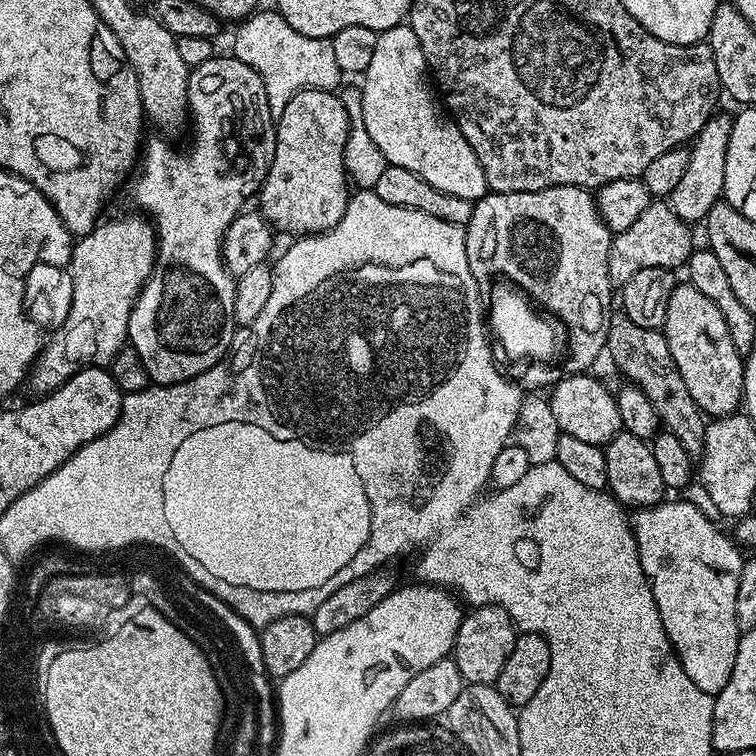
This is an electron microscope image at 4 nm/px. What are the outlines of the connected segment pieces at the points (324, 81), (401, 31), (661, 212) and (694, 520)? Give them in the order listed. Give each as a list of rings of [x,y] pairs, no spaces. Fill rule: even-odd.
[[[257,10],[237,28],[240,29],[232,40],[231,55],[249,64],[260,75],[273,118],[280,117],[282,110],[286,110],[286,102],[302,90],[330,92],[341,87],[342,73],[329,41],[298,34],[280,12]]]
[[[405,22],[379,33],[374,55],[362,74],[362,80],[362,118],[366,122],[366,130],[370,130],[370,138],[374,138],[374,146],[382,150],[389,164],[402,166],[402,170],[410,170],[418,174],[418,178],[430,182],[430,186],[438,186],[438,190],[446,190],[446,194],[458,194],[458,198],[475,202],[489,195],[486,174],[482,174],[478,154],[470,150],[470,142],[466,142],[462,130],[458,130],[455,120],[442,107],[434,91],[428,63],[422,54],[422,42],[418,42],[418,34],[414,34],[411,23]]]
[[[649,202],[646,210],[638,214],[638,218],[626,230],[615,233],[612,237],[610,254],[608,255],[608,273],[610,282],[614,286],[623,286],[630,282],[630,278],[638,270],[647,268],[667,268],[676,270],[676,267],[687,265],[688,257],[694,251],[692,245],[693,229],[684,223],[674,210],[664,202]]]
[[[668,498],[653,508],[641,508],[631,517],[630,523],[642,570],[652,585],[662,626],[676,651],[676,657],[680,659],[682,670],[686,678],[698,686],[698,690],[715,697],[724,689],[726,682],[730,682],[730,674],[734,674],[738,642],[742,635],[734,602],[738,602],[738,578],[742,578],[745,553],[729,533],[727,536],[698,505],[688,500]]]

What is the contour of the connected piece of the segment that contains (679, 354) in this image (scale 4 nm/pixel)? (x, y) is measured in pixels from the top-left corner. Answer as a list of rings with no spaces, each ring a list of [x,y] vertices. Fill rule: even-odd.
[[[687,282],[677,283],[676,289],[670,294],[670,303],[666,305],[666,322],[662,331],[666,342],[670,346],[670,354],[682,374],[682,382],[686,382],[686,390],[690,390],[690,398],[694,398],[694,402],[700,408],[700,411],[704,413],[705,417],[719,418],[735,413],[741,407],[744,399],[744,356],[734,346],[734,341],[730,338],[730,330],[726,330],[726,318],[722,318],[722,313],[718,311],[718,306],[714,306],[714,302],[710,302],[710,298],[706,298],[706,294],[702,294],[702,290],[698,290],[694,285]]]

